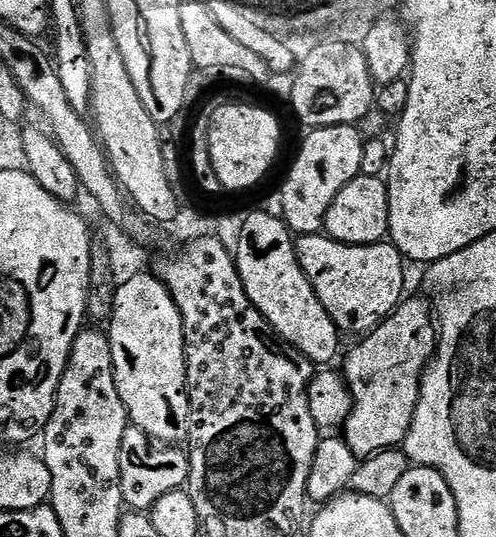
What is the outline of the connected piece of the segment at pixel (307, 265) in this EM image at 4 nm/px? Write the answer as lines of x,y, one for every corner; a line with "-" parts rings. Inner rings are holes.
322,232
305,233
296,240
295,254
299,265
311,281
313,291
325,307
327,314
333,319
340,334
359,333
366,335
386,319
404,300
403,284
407,281
407,273
403,270
405,258
396,245
380,243
378,245
346,245

